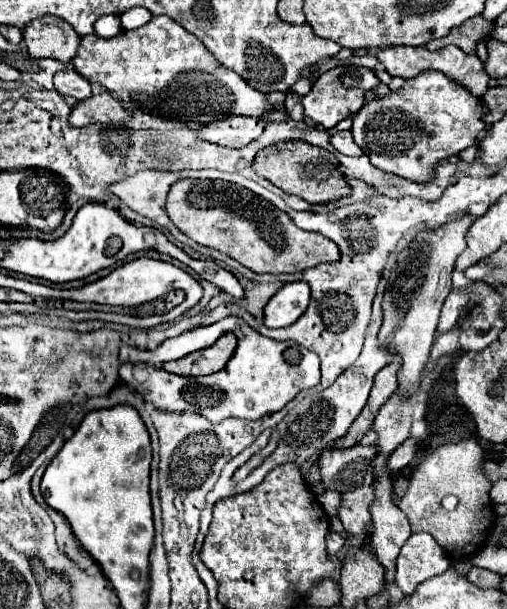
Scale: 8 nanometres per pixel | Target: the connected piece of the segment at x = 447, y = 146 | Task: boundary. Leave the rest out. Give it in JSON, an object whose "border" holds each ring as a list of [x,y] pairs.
{"border":[[[426,70],[426,74],[410,78],[404,88],[366,102],[354,116],[352,134],[376,168],[406,180],[426,182],[440,160],[460,154],[476,142],[478,134],[486,128],[482,116],[478,98],[442,76],[442,72]]]}

